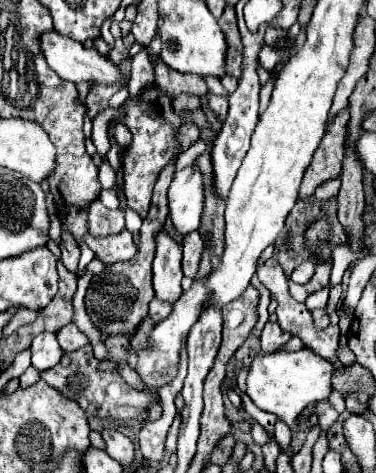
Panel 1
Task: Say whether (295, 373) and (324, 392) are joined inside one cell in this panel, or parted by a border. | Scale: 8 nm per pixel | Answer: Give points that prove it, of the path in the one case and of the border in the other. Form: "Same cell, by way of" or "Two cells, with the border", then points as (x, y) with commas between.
Same cell, by way of (309, 387)

